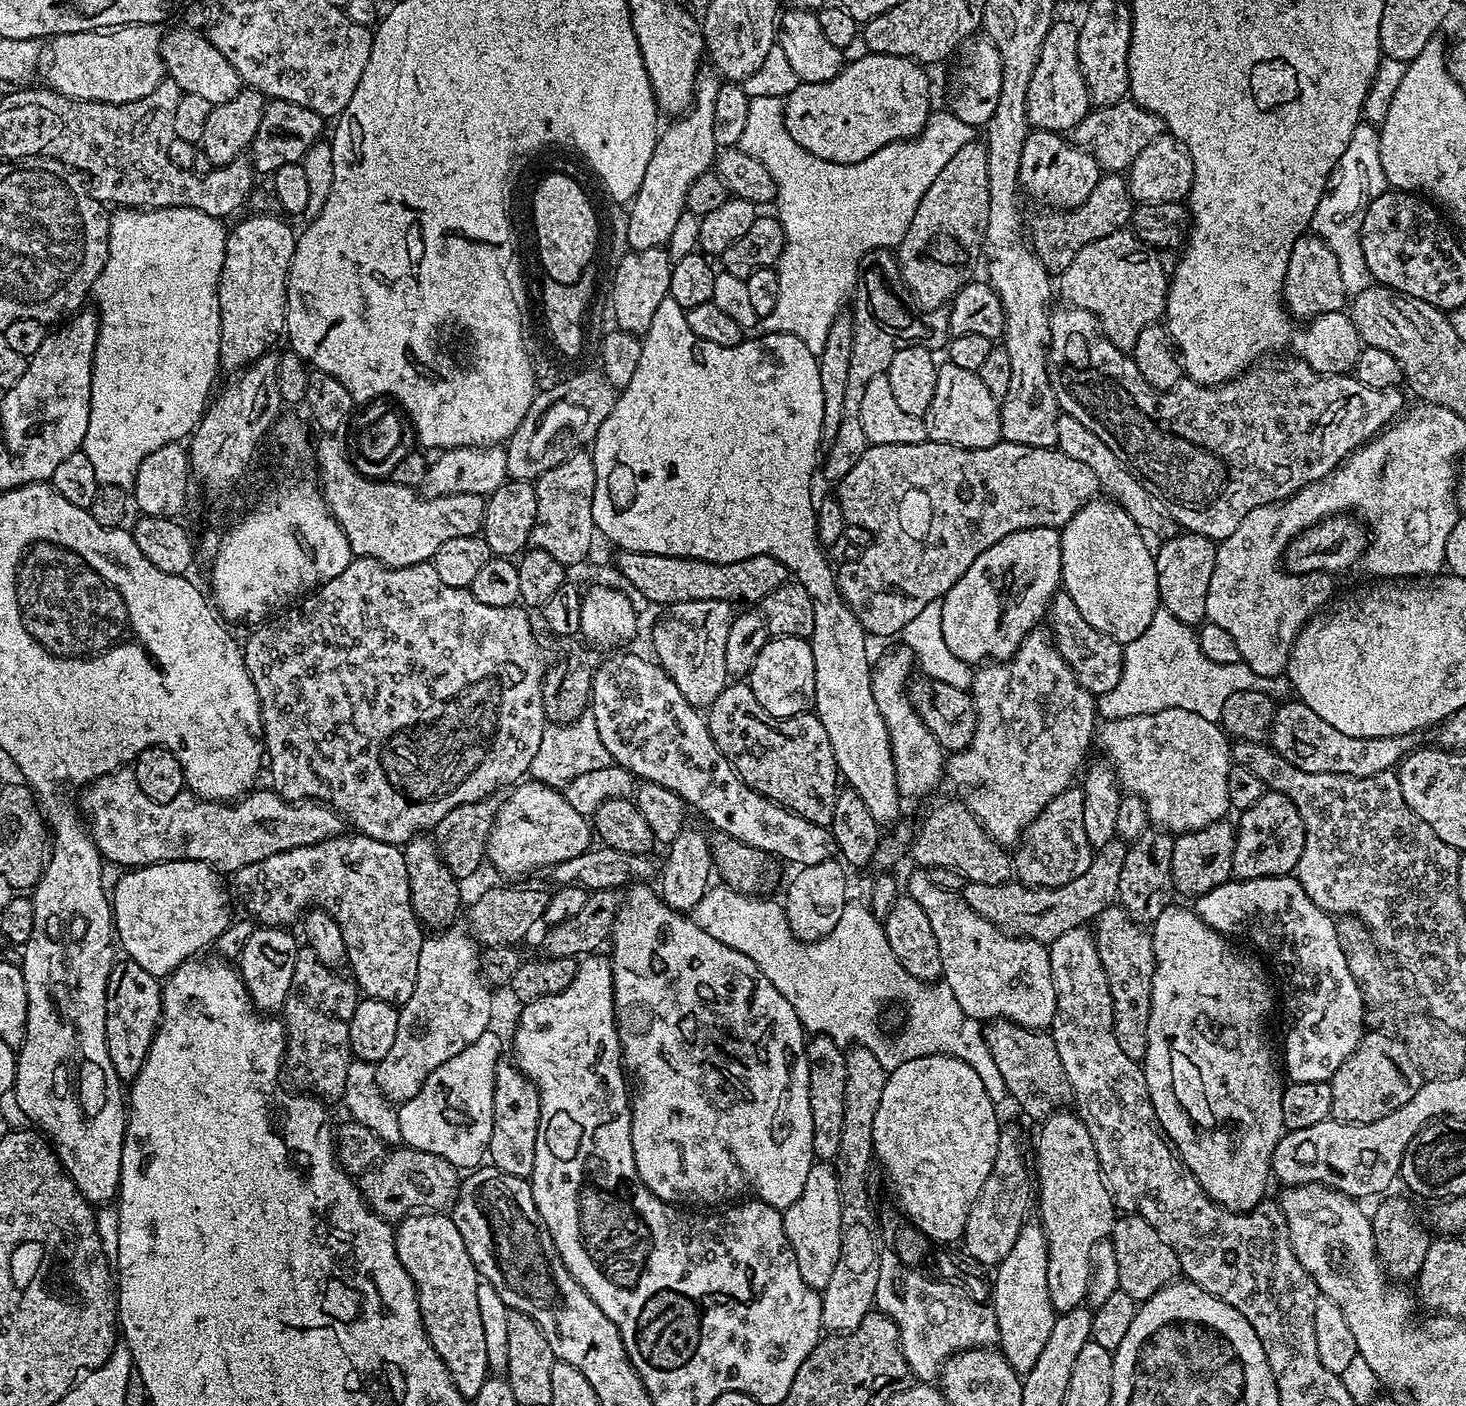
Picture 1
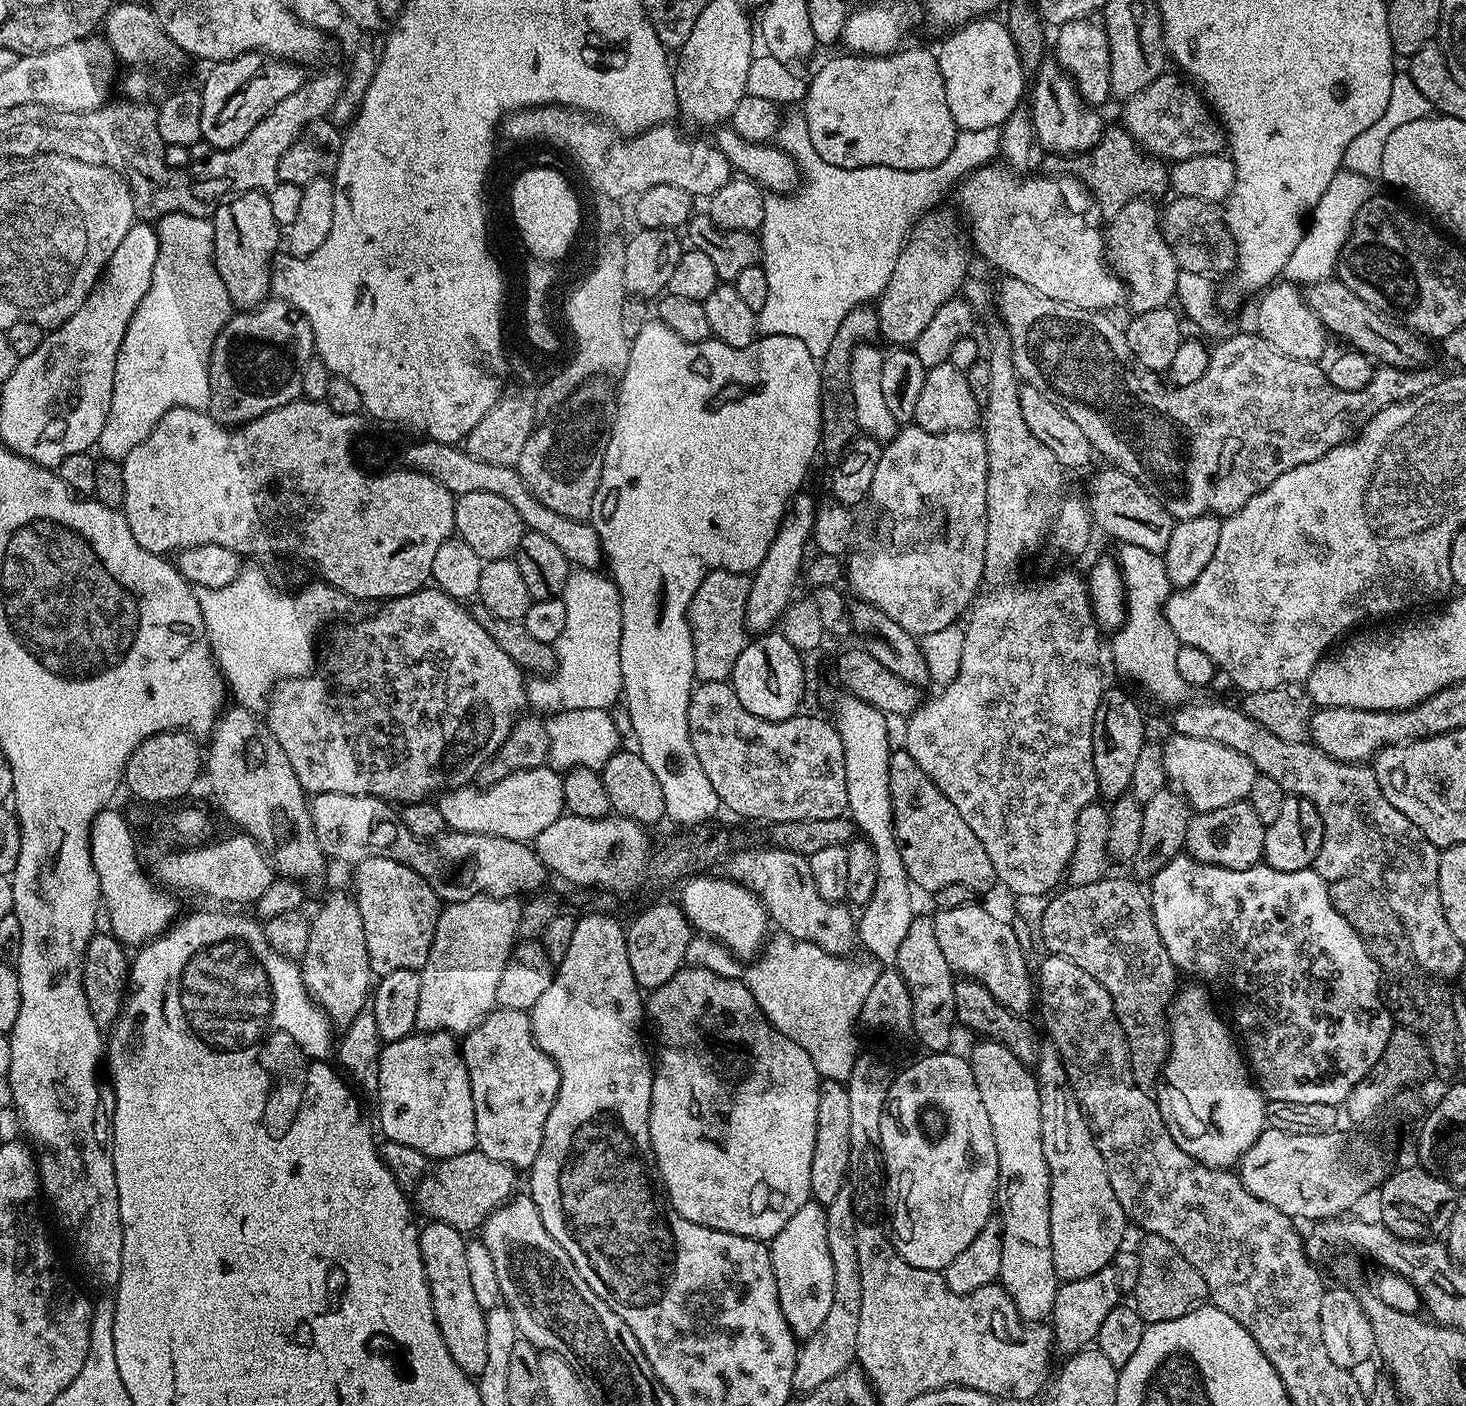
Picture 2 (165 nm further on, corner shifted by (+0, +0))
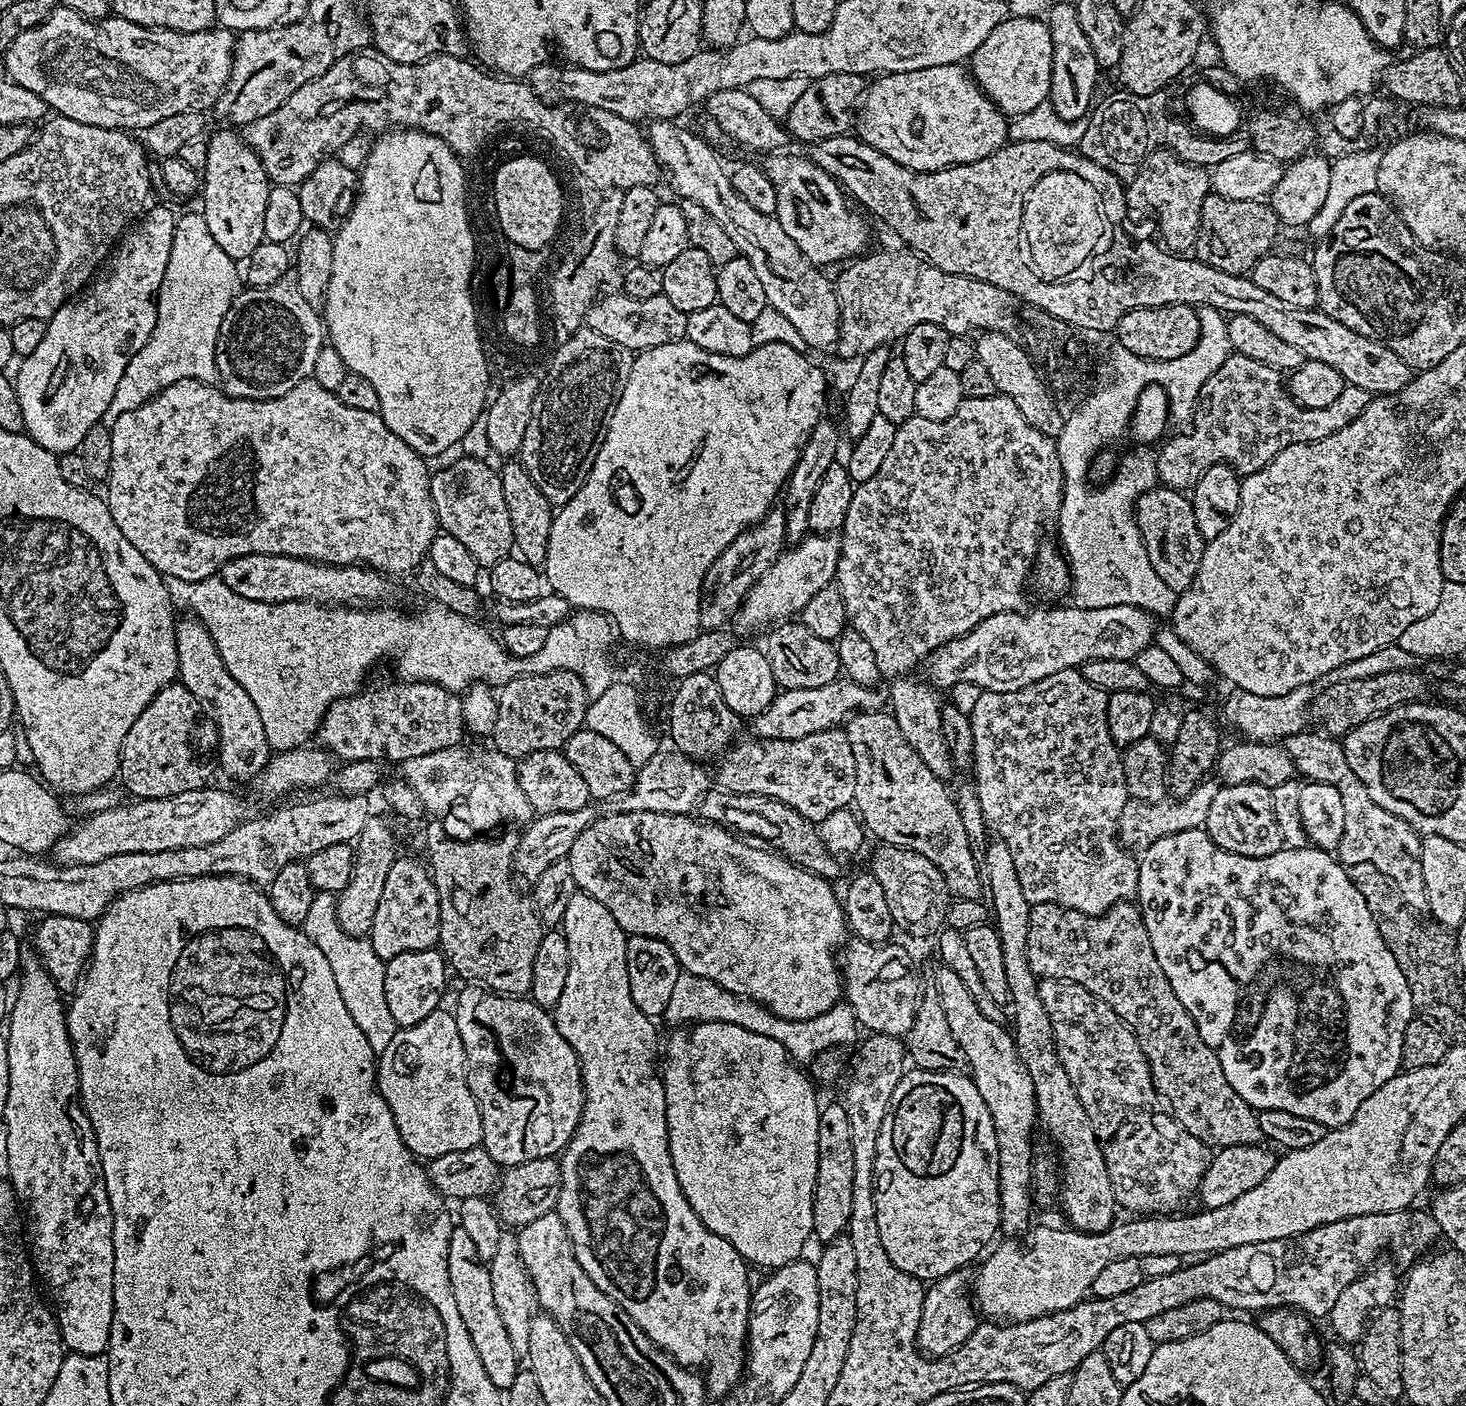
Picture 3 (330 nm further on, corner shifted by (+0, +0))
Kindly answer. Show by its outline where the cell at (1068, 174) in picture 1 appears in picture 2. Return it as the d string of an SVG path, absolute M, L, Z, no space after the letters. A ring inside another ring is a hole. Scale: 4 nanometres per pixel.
M1048 58L1035 69L1036 85L1031 85L1030 100L1032 105L1032 130L1034 140L1040 144L1048 154L1075 154L1089 152L1100 141L1100 136L1106 127L1106 121L1099 116L1095 107L1080 99L1076 85L1072 83L1068 73L1056 63L1055 59Z

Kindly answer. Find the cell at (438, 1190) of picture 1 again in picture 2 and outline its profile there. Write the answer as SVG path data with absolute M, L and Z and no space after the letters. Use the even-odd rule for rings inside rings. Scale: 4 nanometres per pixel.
M478 1150L449 1156L437 1164L440 1165L428 1171L414 1189L414 1204L419 1211L421 1208L428 1215L429 1221L449 1224L459 1232L472 1234L475 1228L476 1231L483 1229L484 1219L513 1199L517 1191L517 1169L502 1162L494 1162L494 1158L486 1158L486 1154Z

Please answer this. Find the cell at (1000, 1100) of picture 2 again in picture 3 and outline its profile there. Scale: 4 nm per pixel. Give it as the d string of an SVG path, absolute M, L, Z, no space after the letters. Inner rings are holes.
M937 967L934 991L940 999L946 1022L950 1022L950 1034L954 1034L954 1042L962 1046L962 1054L966 1054L967 1071L972 1077L974 1086L978 1086L978 1094L982 1094L982 1102L986 1102L986 1110L990 1110L990 1118L994 1122L994 1134L998 1138L998 1178L1000 1179L1000 1232L1005 1237L1016 1238L1027 1233L1030 1228L1028 1219L1032 1216L1032 1200L1034 1201L1034 1159L1032 1160L1032 1131L1038 1128L1036 1095L1034 1082L1022 1062L1018 1058L1015 1039L1007 1027L1003 1028L1000 1020L991 1020L978 1010L978 1002L966 990L962 978L954 974L954 970Z

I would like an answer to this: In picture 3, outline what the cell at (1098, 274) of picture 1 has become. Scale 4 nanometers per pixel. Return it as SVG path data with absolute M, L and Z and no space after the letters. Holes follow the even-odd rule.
M1167 150L1151 152L1126 184L1127 207L1153 208L1163 247L1177 254L1188 254L1195 249L1202 202L1209 194L1209 169L1182 162Z

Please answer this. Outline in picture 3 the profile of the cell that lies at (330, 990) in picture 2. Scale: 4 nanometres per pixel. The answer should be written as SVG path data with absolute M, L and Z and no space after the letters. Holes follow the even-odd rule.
M369 815L366 826L362 826L362 834L354 842L355 856L350 880L336 899L338 926L346 934L367 937L372 931L374 914L378 914L378 901L382 898L382 890L386 887L386 874L390 874L390 866L398 859L396 852L396 836L392 833L392 824L384 816Z

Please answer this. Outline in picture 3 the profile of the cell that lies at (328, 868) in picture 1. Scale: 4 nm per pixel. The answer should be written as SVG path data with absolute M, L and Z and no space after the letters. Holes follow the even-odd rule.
M398 858L386 874L386 887L378 901L378 914L374 914L370 941L374 954L387 962L398 954L410 950L436 948L440 939L440 903L429 869L423 863Z

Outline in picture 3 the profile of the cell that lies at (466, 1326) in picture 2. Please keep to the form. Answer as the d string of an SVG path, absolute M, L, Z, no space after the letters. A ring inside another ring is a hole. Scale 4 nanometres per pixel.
M459 1226L453 1227L450 1234L446 1270L450 1274L450 1290L454 1292L458 1315L466 1326L466 1334L470 1334L470 1342L474 1342L474 1350L478 1350L478 1359L482 1361L482 1370L486 1370L486 1378L490 1378L496 1388L507 1390L521 1372L522 1360L516 1355L506 1335L506 1326L498 1315L498 1308L494 1306L494 1290L490 1287L487 1267L476 1257L474 1242L470 1242L466 1230Z

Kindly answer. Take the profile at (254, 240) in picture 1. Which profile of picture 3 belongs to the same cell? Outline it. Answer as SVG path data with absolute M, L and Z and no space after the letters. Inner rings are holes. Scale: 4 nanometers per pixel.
M231 127L207 137L208 157L202 173L202 211L214 242L237 262L247 261L250 254L264 241L266 198L270 198L270 181L258 154L249 146L243 135Z

